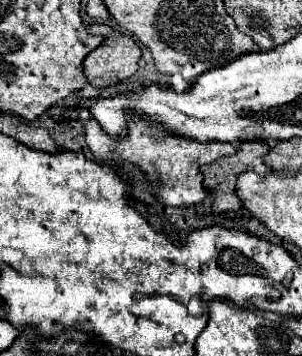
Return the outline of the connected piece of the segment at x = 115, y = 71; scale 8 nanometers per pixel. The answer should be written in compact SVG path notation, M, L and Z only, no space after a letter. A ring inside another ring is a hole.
M93 23L87 27L91 35L103 35L105 41L85 59L87 81L101 89L113 87L135 75L137 63L141 59L141 49L131 35L119 33L107 25Z

